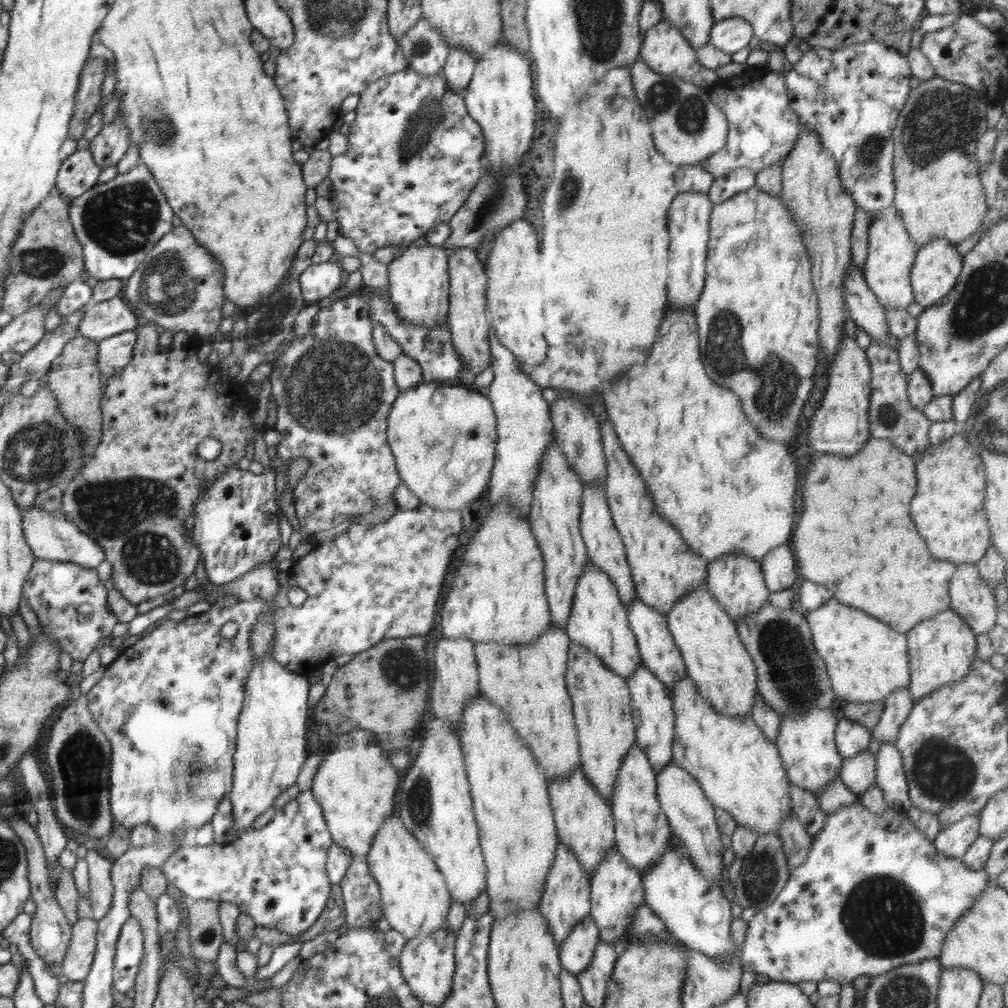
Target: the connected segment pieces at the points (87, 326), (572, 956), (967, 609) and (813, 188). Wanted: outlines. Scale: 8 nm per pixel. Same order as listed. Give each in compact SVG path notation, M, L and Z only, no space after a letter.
M122 298L86 306L86 313L80 319L78 335L99 342L115 334L127 333L136 328L136 316Z
M590 914L572 927L568 937L559 947L561 968L578 976L592 959L599 942L599 930Z
M975 563L956 565L956 573L950 579L949 595L951 609L956 611L956 614L959 614L968 623L976 636L988 634L988 631L996 624L997 605L994 589L986 581L982 581Z
M801 129L798 133L792 151L783 160L781 177L780 200L792 215L792 219L800 225L802 241L806 245L808 258L813 263L810 273L819 310L817 337L826 362L830 364L832 357L840 349L840 341L845 334L844 325L849 318L844 300L844 275L848 273L851 260L851 232L856 206L844 191L832 153L824 149L818 133L810 129Z

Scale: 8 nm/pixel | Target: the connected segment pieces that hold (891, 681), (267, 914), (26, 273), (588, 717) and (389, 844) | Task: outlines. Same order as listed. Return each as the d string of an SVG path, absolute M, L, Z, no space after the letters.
M833 596L818 609L808 611L805 617L811 630L814 648L826 664L825 674L830 678L836 697L840 696L848 702L857 703L884 701L894 689L902 686L908 687L910 666L906 633L892 629L880 619L870 616L854 606L845 605Z
M309 789L300 791L300 793L296 795L296 798L293 798L292 801L288 802L288 804L284 805L281 809L277 809L274 817L261 829L248 828L246 831L242 832L242 835L238 835L238 838L234 839L231 843L221 845L212 842L207 846L190 843L189 845L178 848L166 862L162 863L161 871L164 876L166 876L167 883L172 884L172 886L175 886L178 890L182 891L182 894L185 895L189 901L196 901L197 899L209 899L218 902L225 901L235 905L240 910L240 913L248 914L257 926L272 928L273 930L296 936L314 925L314 922L320 917L320 914L322 914L328 903L332 885L330 879L328 879L328 874L326 873L326 860L328 860L328 848L330 848L333 843L332 835L328 830L322 807L316 798L314 798L312 790Z
M53 193L40 203L19 231L10 252L11 278L3 298L3 311L14 317L40 305L52 290L68 286L84 270L83 246L71 225L70 206L58 195Z
M570 641L565 682L573 702L582 771L598 794L612 804L612 791L620 763L635 742L633 706L627 680L609 670L586 647Z
M398 816L388 817L378 829L366 858L370 875L379 885L382 917L392 930L398 931L407 941L416 936L427 936L447 924L451 897L444 876L434 865L434 857L420 845L414 835L404 827Z

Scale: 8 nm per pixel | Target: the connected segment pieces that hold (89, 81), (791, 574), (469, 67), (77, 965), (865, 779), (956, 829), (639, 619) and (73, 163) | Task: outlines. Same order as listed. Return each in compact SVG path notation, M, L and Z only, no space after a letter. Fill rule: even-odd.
M106 60L89 61L82 69L80 74L80 86L76 90L76 108L72 114L72 122L70 122L70 139L78 141L86 138L86 142L94 140L94 136L102 130L103 107L96 113L96 108L100 104L100 86L104 80L104 72L106 72ZM88 120L91 120L90 125ZM84 130L87 130L84 133Z
M784 543L766 553L761 567L765 585L770 593L793 588L800 580L797 562L788 544Z
M451 48L443 68L448 87L454 89L454 91L466 90L476 68L476 63L470 50Z
M85 917L72 925L71 930L69 948L61 963L61 979L82 982L91 972L90 964L93 964L92 958L95 958L98 922Z
M864 749L843 760L840 778L850 791L861 796L875 782L876 763L875 756Z
M980 812L968 815L942 829L933 840L936 851L949 857L962 858L970 844L979 837Z
M636 596L636 599L632 599L632 603L628 605L627 619L632 633L636 637L641 664L644 664L645 668L648 668L669 687L669 690L674 690L674 683L687 677L687 673L680 649L676 646L672 633L669 631L666 615L662 615L659 610L645 605Z
M89 148L77 150L64 159L54 190L68 199L76 199L99 182L100 166Z

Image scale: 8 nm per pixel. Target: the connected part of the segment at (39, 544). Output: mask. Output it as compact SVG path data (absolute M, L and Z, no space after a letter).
M32 505L32 508L26 509L26 511L21 510L21 514L24 538L38 560L71 562L88 568L96 568L100 562L106 559L106 552L103 548L90 535L80 531L62 510L48 512Z

